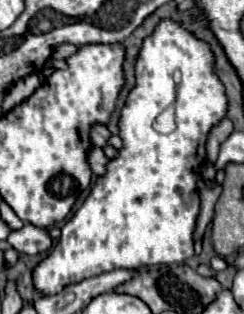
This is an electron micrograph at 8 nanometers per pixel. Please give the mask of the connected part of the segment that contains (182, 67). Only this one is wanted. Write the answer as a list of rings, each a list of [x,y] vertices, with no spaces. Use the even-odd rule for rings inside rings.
[[[162,19],[156,27],[156,31],[144,39],[144,45],[142,45],[142,51],[140,51],[140,57],[138,57],[138,63],[136,63],[136,87],[130,91],[128,95],[128,101],[122,109],[122,117],[120,117],[120,137],[124,141],[124,147],[122,151],[118,153],[116,159],[112,159],[108,163],[108,171],[104,177],[98,177],[90,195],[86,197],[86,201],[82,203],[82,207],[74,213],[74,217],[62,227],[62,237],[58,241],[56,247],[52,247],[50,255],[38,263],[38,267],[34,269],[34,285],[44,291],[46,295],[54,295],[58,291],[62,291],[66,285],[70,283],[78,283],[86,277],[94,277],[94,275],[100,275],[104,271],[112,271],[112,269],[142,269],[142,267],[152,267],[152,265],[160,265],[160,263],[180,263],[180,261],[186,261],[194,255],[194,241],[192,241],[192,233],[194,233],[194,225],[196,225],[196,217],[198,217],[198,211],[200,211],[200,199],[198,199],[198,187],[196,187],[196,179],[198,175],[192,173],[194,167],[198,167],[202,163],[202,157],[200,155],[206,155],[204,153],[204,143],[206,143],[206,137],[208,137],[208,131],[212,125],[216,125],[224,115],[226,115],[226,95],[224,95],[224,85],[220,83],[220,79],[216,79],[216,75],[212,73],[212,63],[214,63],[214,57],[210,53],[210,47],[202,41],[198,41],[196,37],[192,37],[188,31],[184,31],[180,25],[176,25],[174,21],[168,21],[168,19]],[[172,103],[176,103],[176,131],[170,133],[170,135],[162,135],[162,133],[156,133],[152,129],[152,123],[154,119],[164,111],[168,109]]]

